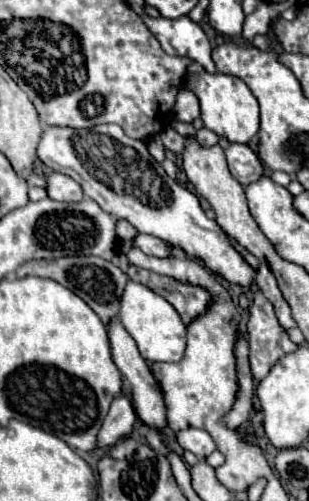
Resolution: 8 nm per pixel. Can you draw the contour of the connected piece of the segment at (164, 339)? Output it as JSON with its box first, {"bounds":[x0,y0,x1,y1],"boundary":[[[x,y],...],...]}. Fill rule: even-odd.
{"bounds":[120,281,186,363],"boundary":[[[128,281],[126,291],[122,295],[122,307],[120,307],[120,323],[124,329],[132,335],[132,339],[138,345],[140,355],[150,361],[164,361],[164,363],[176,363],[184,357],[186,351],[186,325],[182,323],[176,309],[160,295],[144,287],[142,283]]]}

